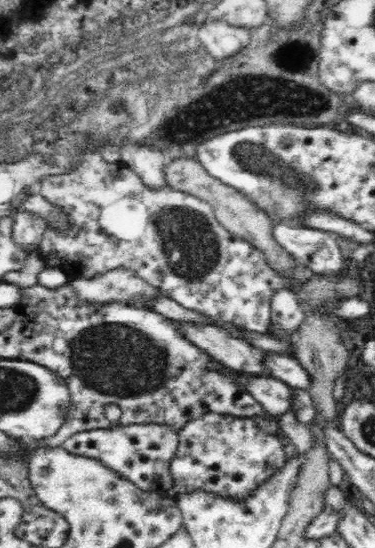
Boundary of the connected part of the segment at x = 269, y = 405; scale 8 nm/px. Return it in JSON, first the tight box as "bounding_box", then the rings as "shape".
{"bounding_box":[234,372,296,416],"shape":[[[234,372],[234,378],[243,390],[247,390],[247,394],[251,394],[251,397],[262,405],[268,415],[283,416],[293,409],[296,391],[289,385],[278,381],[276,377],[253,377]]]}

